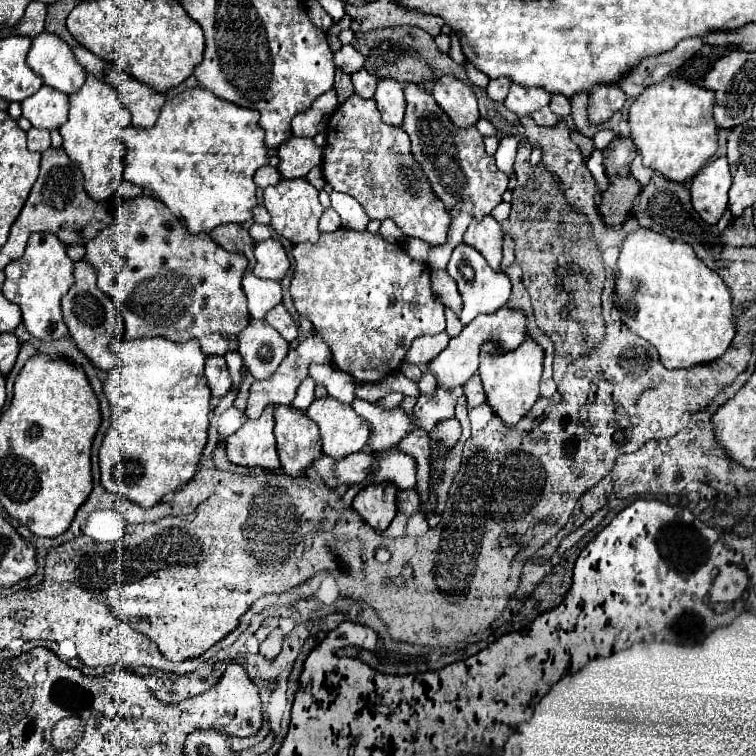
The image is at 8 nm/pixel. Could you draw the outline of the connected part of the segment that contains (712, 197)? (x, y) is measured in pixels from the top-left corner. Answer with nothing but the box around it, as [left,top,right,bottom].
[691,156,731,224]

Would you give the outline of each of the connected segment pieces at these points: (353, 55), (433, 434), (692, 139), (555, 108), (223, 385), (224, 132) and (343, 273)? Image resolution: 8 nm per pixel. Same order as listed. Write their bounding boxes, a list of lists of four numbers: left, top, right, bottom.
[[335,46,363,74],[429,418,461,448],[629,78,717,180],[549,94,571,118],[207,356,233,400],[121,88,279,232],[291,228,445,382]]

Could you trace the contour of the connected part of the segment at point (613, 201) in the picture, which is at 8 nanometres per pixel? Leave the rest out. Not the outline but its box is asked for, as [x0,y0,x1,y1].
[599,174,641,226]

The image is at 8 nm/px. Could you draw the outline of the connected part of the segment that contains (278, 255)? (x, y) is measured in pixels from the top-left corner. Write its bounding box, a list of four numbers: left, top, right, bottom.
[255,240,289,280]

